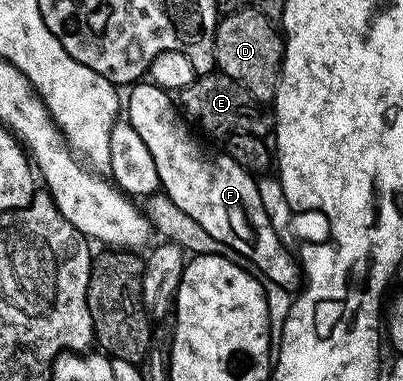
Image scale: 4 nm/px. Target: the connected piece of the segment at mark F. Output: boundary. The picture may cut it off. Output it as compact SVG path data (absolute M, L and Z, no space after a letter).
M139 81L128 91L131 92L125 95L125 119L137 129L141 141L149 145L149 153L153 153L162 194L170 197L181 213L193 217L209 237L236 251L234 254L250 264L267 283L298 288L300 264L292 252L292 256L287 252L286 245L279 240L282 239L280 232L269 221L269 213L265 213L265 205L261 205L256 176L237 165L231 155L206 151L195 140L192 124L181 114L176 100L157 84Z

